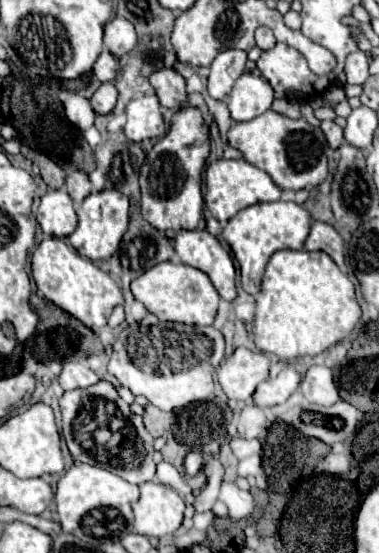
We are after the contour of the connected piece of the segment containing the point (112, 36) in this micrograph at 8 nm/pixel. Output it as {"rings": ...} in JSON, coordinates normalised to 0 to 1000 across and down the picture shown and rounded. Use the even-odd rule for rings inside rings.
{"rings":[[[306,29],[274,47],[274,83],[306,101],[322,105],[359,83],[359,54],[343,36]]]}

